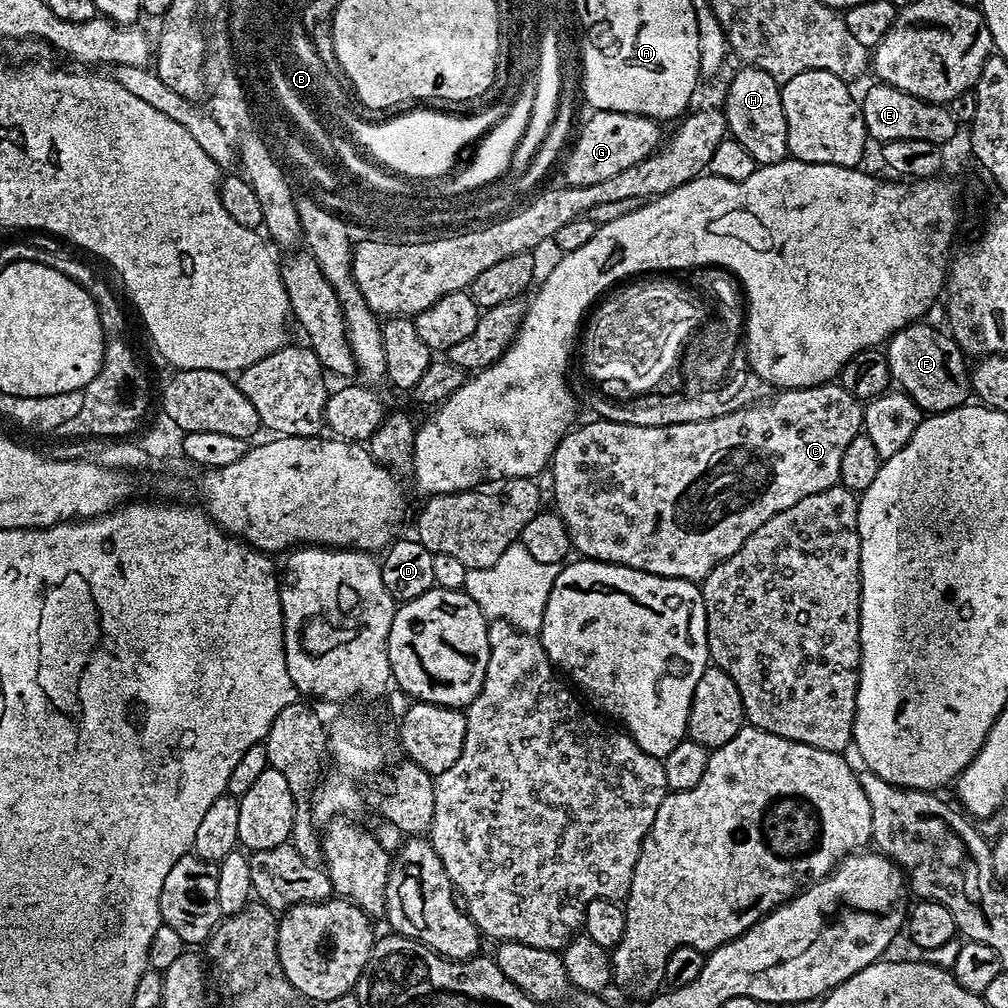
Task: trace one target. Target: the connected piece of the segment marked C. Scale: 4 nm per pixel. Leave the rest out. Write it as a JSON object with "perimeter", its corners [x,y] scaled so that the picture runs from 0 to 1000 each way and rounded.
{"perimeter":[[[822,379],[820,381],[813,381],[807,385],[780,385],[771,388],[765,395],[759,396],[753,401],[746,401],[743,405],[736,407],[728,407],[728,411],[720,411],[716,415],[704,415],[696,419],[677,419],[676,421],[666,421],[665,423],[625,423],[617,419],[605,419],[604,417],[596,417],[587,415],[584,421],[576,420],[574,423],[568,424],[554,439],[546,457],[546,469],[548,468],[548,492],[552,495],[552,508],[556,511],[559,527],[563,528],[563,535],[568,545],[572,544],[576,553],[584,556],[596,556],[602,560],[620,560],[622,563],[632,563],[638,567],[644,567],[650,571],[660,571],[661,573],[673,573],[674,575],[685,575],[688,577],[696,577],[704,569],[704,565],[708,565],[708,562],[712,562],[720,554],[724,554],[724,550],[728,550],[736,542],[736,538],[740,538],[740,534],[744,534],[744,530],[748,530],[748,526],[752,526],[752,522],[756,522],[756,518],[764,518],[764,514],[768,514],[768,510],[772,510],[776,506],[780,506],[784,502],[788,502],[788,498],[796,498],[796,494],[800,494],[804,490],[812,490],[820,484],[830,483],[833,474],[833,463],[835,462],[835,449],[839,446],[839,442],[843,442],[843,438],[848,433],[854,432],[855,422],[857,420],[857,407],[854,398],[848,393],[843,392],[838,385],[831,379]]]}

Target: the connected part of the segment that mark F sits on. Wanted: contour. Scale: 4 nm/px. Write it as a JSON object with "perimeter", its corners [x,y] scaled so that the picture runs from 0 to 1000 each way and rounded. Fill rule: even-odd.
{"perimeter":[[[917,320],[900,321],[881,336],[881,365],[892,388],[898,389],[912,403],[914,410],[941,409],[961,396],[962,365],[956,362],[957,350],[952,348],[939,328],[932,329]]]}

